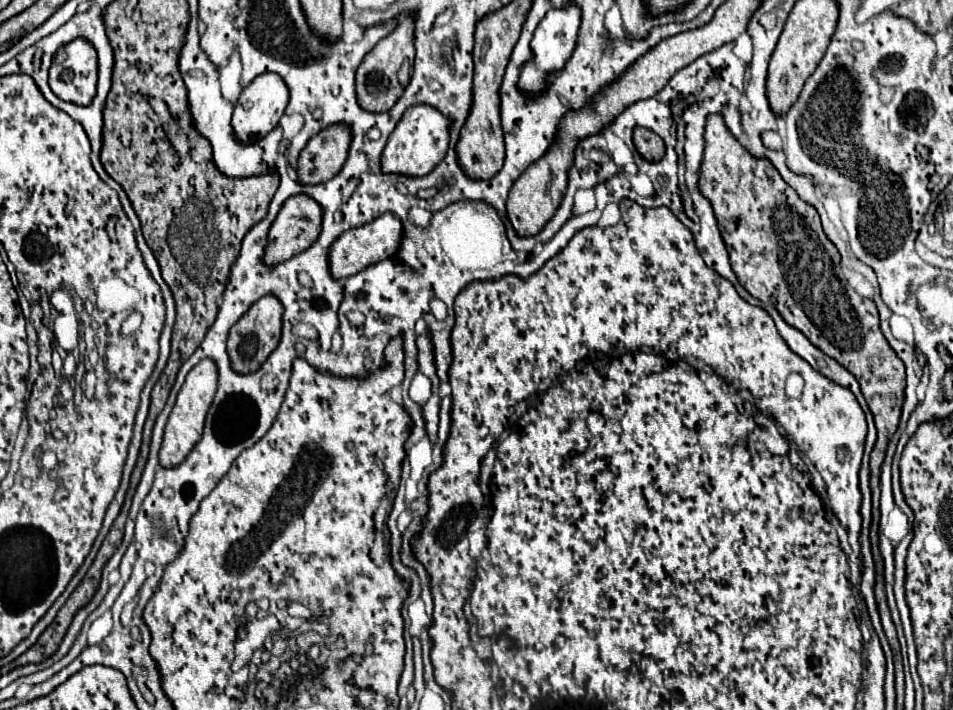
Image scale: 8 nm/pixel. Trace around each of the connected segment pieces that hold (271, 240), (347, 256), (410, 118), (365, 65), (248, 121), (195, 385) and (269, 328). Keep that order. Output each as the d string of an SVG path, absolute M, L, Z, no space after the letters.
M294 195L288 197L286 203L282 205L280 213L276 215L270 233L268 233L268 249L264 255L264 261L268 265L276 265L282 263L302 251L306 251L320 235L320 223L322 223L322 207L314 201L308 199L308 195Z
M384 213L384 215L376 217L372 223L366 223L362 227L346 231L340 239L334 241L334 245L330 249L330 271L332 271L332 275L336 279L344 279L344 277L360 273L362 269L366 269L378 261L394 259L398 255L402 237L404 237L402 221L392 213Z
M416 103L408 107L386 143L386 149L382 153L382 171L384 173L404 173L412 177L428 175L444 159L448 151L450 125L452 121L440 111L436 111L436 107L432 105Z
M406 15L404 19L400 19L398 27L388 33L360 63L358 71L356 71L356 93L358 93L358 103L362 109L372 111L372 113L380 113L380 111L388 111L398 97L402 95L404 87L398 81L398 69L402 67L402 63L414 61L414 15Z
M264 73L264 75L258 75L256 79L252 79L252 83L246 89L242 89L242 93L236 101L236 107L234 107L232 127L236 131L236 137L240 141L250 141L250 139L264 137L266 133L270 133L278 125L278 121L288 105L288 99L290 99L290 91L288 91L288 85L284 83L284 79L280 79L280 75Z
M202 359L192 371L186 375L186 381L176 397L176 403L172 407L172 413L168 417L166 429L164 429L164 441L160 447L160 465L164 467L176 467L180 465L192 447L200 441L202 429L204 429L204 419L208 413L208 407L214 399L216 393L216 363L214 359Z
M264 295L256 303L252 303L252 307L234 323L228 335L228 355L230 355L232 367L238 373L256 371L268 359L268 355L276 349L276 345L280 343L282 313L284 313L284 307L280 299L276 299L274 295Z

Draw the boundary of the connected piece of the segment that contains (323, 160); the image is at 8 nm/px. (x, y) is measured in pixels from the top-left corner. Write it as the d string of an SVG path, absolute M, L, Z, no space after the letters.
M344 123L326 127L314 135L298 159L298 181L324 183L338 175L348 157L352 135Z

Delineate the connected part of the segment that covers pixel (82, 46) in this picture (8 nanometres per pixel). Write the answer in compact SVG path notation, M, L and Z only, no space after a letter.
M74 39L52 59L50 89L76 105L92 103L96 95L96 51L86 39Z

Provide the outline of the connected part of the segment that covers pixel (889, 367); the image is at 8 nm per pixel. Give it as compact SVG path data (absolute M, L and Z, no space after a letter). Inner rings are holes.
M708 115L704 141L698 189L710 201L718 219L732 271L752 297L766 305L770 301L788 325L800 329L812 345L856 377L878 431L870 455L870 491L880 491L880 465L888 441L898 429L906 375L902 359L880 331L874 301L860 297L838 277L840 253L824 235L818 211L798 197L766 157L750 155L728 131L722 115ZM730 221L734 221L734 229Z

